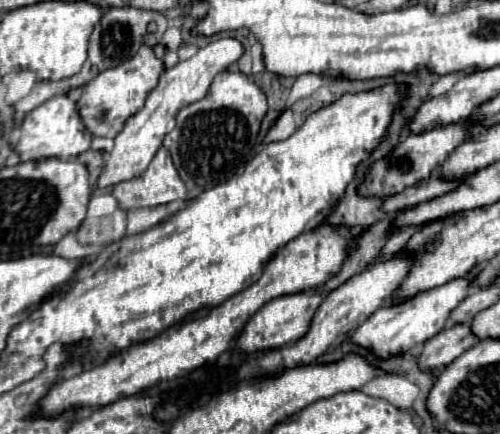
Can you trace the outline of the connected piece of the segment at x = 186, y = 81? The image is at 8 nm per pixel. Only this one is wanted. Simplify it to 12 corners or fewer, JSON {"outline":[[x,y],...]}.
{"outline":[[220,38],[164,70],[144,108],[126,120],[98,188],[148,168],[178,110],[242,56]]}

